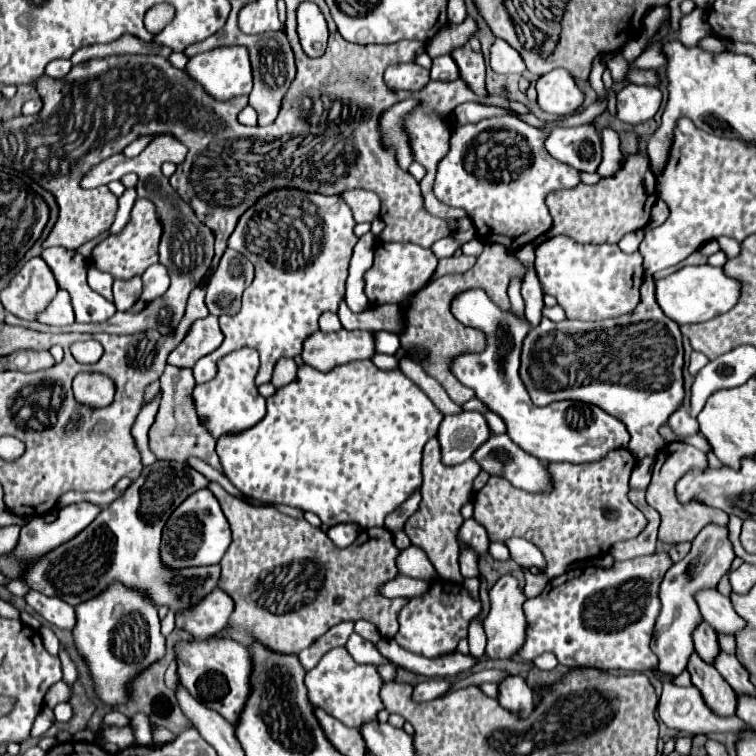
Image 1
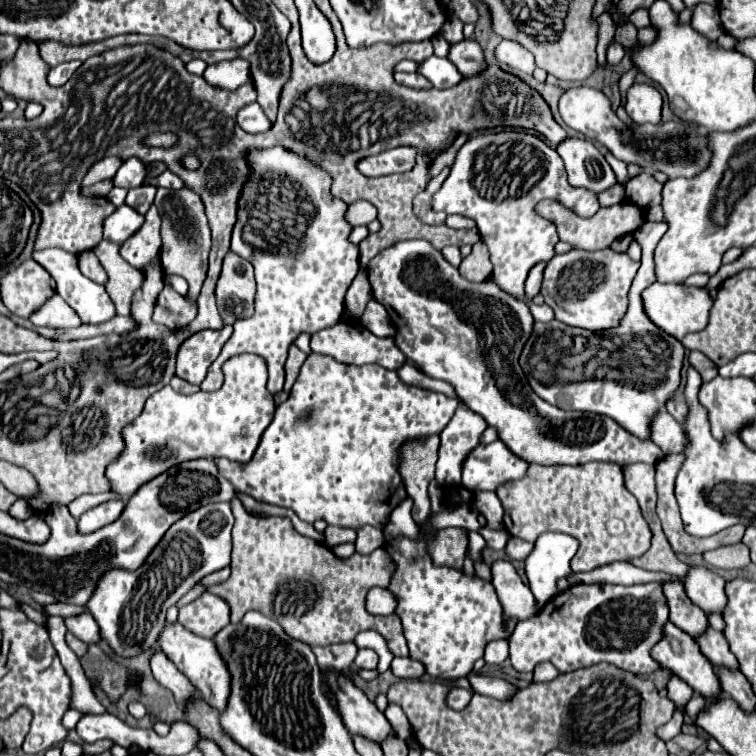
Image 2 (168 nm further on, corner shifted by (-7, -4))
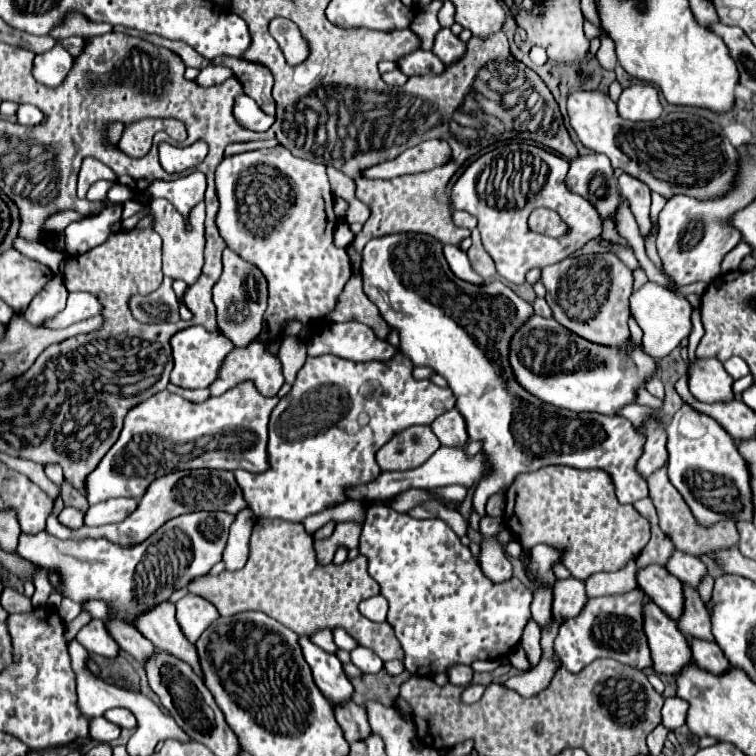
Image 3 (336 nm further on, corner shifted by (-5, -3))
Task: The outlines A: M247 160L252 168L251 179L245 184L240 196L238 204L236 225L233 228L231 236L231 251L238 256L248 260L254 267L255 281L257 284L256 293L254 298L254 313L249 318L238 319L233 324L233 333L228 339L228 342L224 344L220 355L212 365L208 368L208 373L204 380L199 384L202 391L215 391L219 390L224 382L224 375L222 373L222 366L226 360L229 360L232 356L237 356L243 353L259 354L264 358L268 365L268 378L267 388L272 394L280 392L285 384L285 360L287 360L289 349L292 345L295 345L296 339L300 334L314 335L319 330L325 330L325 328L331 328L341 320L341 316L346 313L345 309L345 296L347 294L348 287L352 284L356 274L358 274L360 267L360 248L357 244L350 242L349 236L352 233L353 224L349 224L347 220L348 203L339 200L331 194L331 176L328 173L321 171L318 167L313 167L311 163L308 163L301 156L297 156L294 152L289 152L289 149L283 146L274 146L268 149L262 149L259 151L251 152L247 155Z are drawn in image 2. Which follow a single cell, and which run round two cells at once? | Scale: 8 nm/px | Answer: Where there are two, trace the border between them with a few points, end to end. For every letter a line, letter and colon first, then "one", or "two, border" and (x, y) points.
A: one

